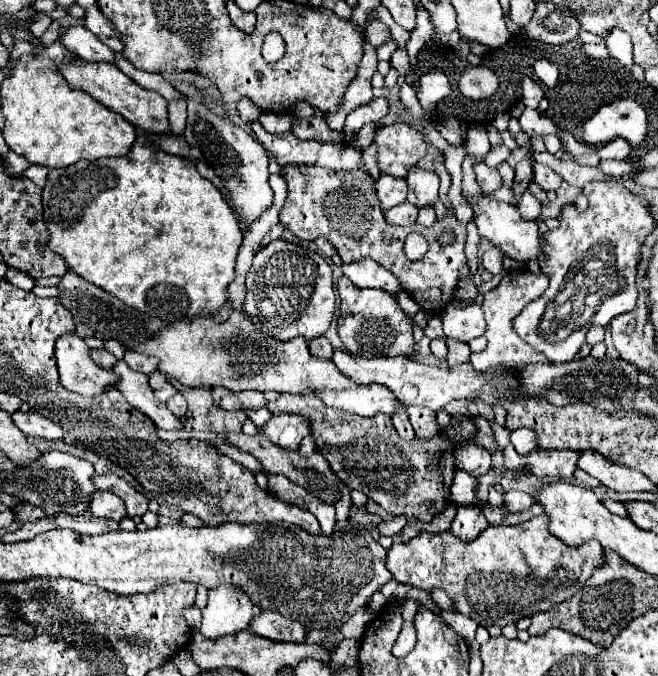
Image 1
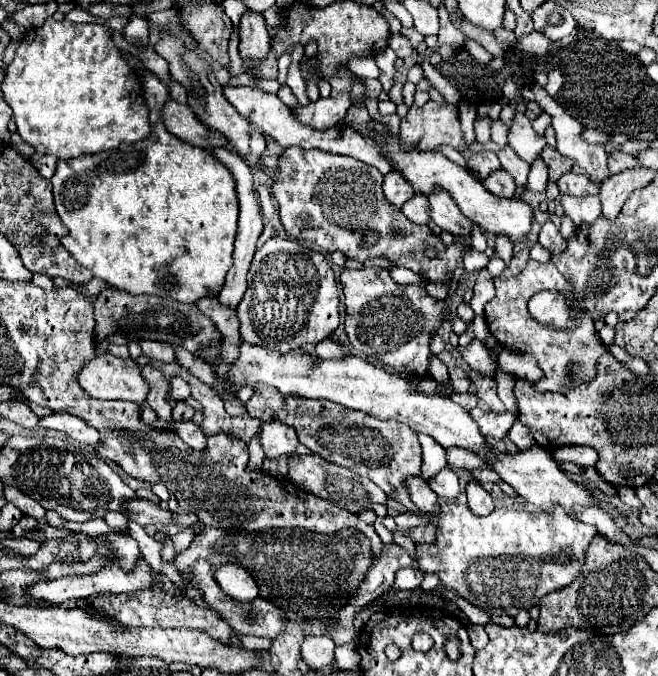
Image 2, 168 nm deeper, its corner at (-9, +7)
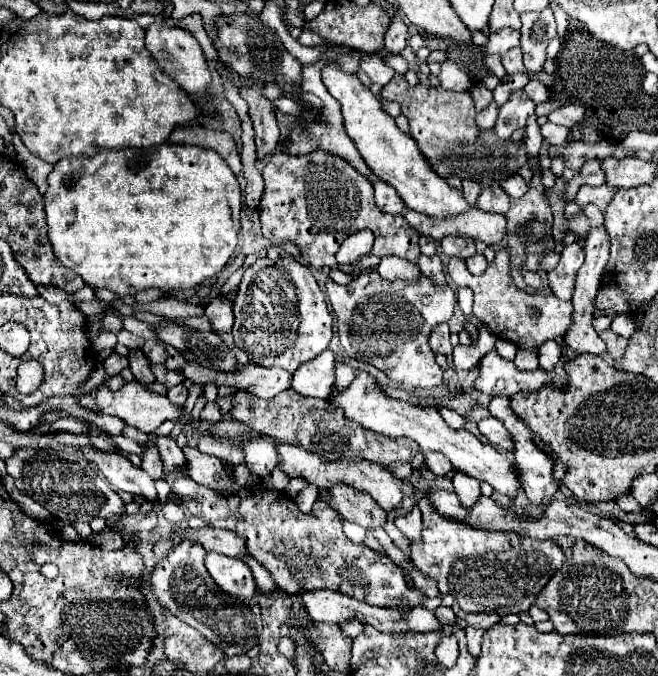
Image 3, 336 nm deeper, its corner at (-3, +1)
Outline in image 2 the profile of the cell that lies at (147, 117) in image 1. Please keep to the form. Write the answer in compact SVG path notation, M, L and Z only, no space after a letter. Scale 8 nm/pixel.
M169 100L163 108L161 118L167 130L183 142L189 142L201 148L227 148L227 140L219 132L211 134L211 130L195 118L193 110L187 104Z

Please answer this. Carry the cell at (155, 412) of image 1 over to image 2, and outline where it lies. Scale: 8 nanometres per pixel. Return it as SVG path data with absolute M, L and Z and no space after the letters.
M191 420L189 422L177 422L175 424L175 434L191 448L191 450L205 450L207 446L207 438L203 438L205 434L199 430L197 424L193 424Z

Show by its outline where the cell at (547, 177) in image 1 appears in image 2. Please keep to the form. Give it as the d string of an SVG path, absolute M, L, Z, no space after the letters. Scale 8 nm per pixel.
M565 172L559 180L559 190L561 194L571 194L571 196L589 196L589 194L599 194L599 186L601 182L591 182L591 178L587 178L587 174L583 172Z

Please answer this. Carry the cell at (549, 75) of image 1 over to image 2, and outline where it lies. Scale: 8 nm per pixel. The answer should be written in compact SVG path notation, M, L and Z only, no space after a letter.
M551 70L551 72L548 73L548 82L545 90L549 92L549 96L555 96L561 86L563 86L563 76L561 76L561 72L559 72L559 70Z

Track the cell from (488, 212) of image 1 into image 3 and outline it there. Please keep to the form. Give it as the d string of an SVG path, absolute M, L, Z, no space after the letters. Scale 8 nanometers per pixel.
M327 64L323 68L323 82L329 88L329 94L339 100L345 130L349 132L349 138L357 144L357 150L361 152L365 164L375 176L389 182L399 192L407 208L435 218L455 218L471 210L471 204L463 198L463 192L459 188L453 188L447 178L439 176L431 168L429 160L417 148L417 142L395 126L395 120L381 110L381 102L361 84L357 76L341 72L335 64Z

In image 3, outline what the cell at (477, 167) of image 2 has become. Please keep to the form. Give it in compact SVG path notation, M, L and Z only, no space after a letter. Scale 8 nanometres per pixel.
M463 180L463 196L469 200L471 206L475 204L479 194L481 194L481 184L477 180Z

